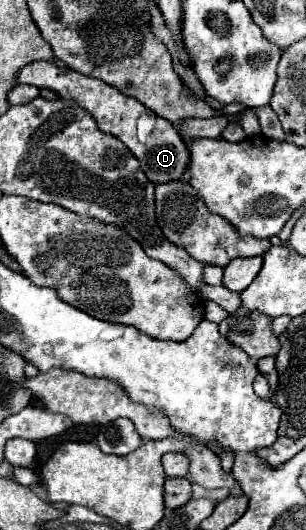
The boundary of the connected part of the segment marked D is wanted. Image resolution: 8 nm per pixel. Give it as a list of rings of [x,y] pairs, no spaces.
[[[34,61],[24,65],[16,73],[18,83],[34,85],[38,89],[48,87],[54,89],[62,99],[72,99],[76,101],[82,109],[86,109],[98,123],[98,127],[106,133],[116,135],[140,161],[142,171],[146,177],[154,183],[168,183],[168,181],[178,181],[184,177],[184,171],[188,167],[188,149],[182,139],[182,135],[174,129],[174,125],[158,115],[154,115],[150,109],[146,109],[142,103],[138,103],[132,97],[122,95],[108,83],[100,79],[86,77],[76,71],[62,71],[50,61]]]

